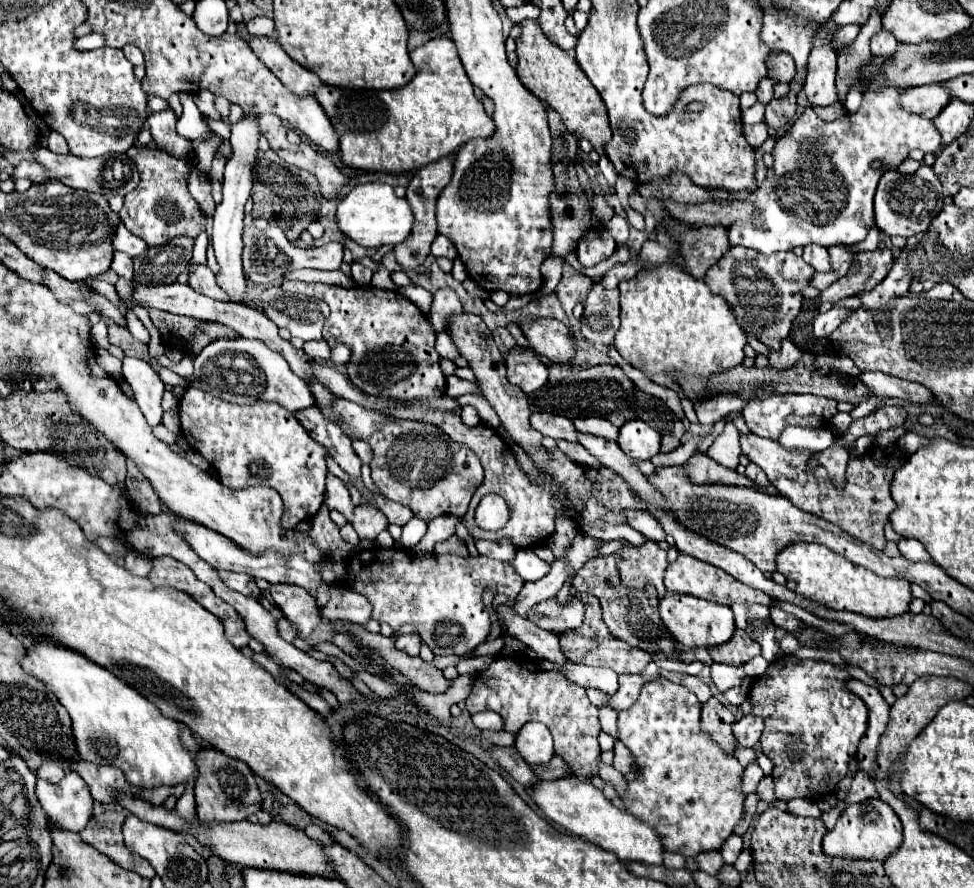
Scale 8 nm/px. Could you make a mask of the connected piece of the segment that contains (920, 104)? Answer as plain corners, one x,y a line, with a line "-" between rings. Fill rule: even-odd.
933,83
929,87
911,87
903,91
899,97
901,109
907,113
921,115
925,119
933,119
941,113
941,109
949,103
949,93
941,83

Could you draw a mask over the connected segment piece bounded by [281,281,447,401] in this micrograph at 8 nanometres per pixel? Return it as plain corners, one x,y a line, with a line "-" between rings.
283,281
281,287
287,293
313,295
331,307
331,315
323,327
323,339
329,347
343,343
351,349
351,359
345,365
347,375
363,393
397,401
431,399
445,393
447,383
435,351
435,331
425,315
409,299
401,297
401,293
375,287
343,289
303,281

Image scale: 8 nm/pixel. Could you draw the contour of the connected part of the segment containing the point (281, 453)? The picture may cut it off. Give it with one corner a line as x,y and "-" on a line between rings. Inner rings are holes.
187,387
179,401
179,419
181,433
191,449
199,451
221,473
225,487
273,487
285,505
281,519
285,529
295,529
299,521
315,517
325,499
327,449
313,441
285,407
265,401
233,405
207,391

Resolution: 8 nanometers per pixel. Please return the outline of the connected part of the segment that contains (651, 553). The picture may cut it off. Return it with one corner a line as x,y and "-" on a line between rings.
647,539
643,545
627,545
617,551
621,559
617,563
621,583
631,589
641,589
645,585
653,585
657,595
663,597
667,591
664,586
664,573
668,566
667,551
659,543

